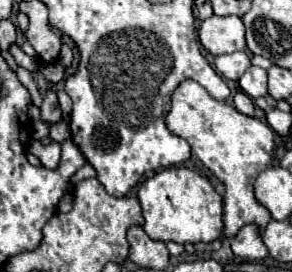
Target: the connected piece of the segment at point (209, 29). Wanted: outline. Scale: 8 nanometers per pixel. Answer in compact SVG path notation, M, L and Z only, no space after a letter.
M209 17L199 27L199 41L211 55L245 49L245 27L239 17Z

